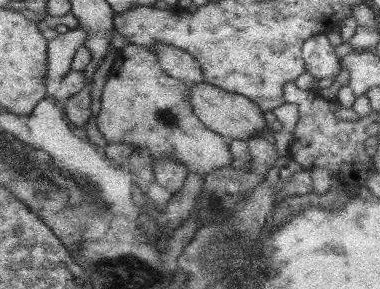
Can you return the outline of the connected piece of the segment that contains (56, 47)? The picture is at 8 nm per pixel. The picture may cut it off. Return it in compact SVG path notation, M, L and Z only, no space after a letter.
M82 26L69 29L65 33L56 35L48 40L50 51L50 72L48 80L62 80L71 70L73 58L80 47L92 38L91 34Z

